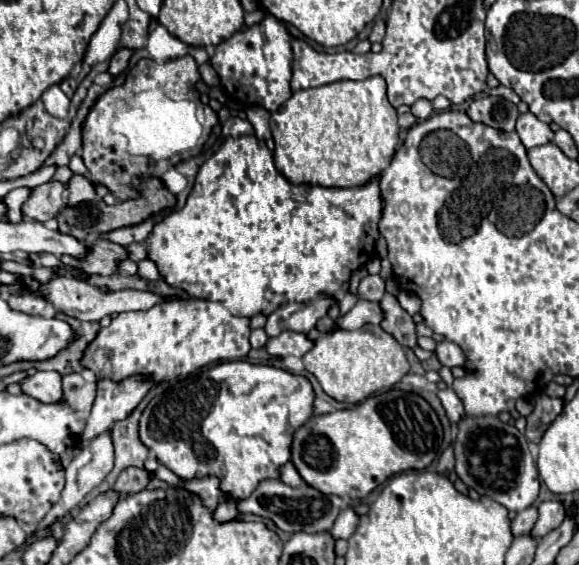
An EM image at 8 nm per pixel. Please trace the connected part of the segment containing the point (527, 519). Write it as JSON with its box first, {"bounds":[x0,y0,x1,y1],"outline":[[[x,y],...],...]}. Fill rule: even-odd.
{"bounds":[512,505,538,537],"outline":[[[530,505],[528,509],[520,511],[516,515],[516,519],[512,521],[512,533],[518,537],[518,535],[524,535],[524,533],[530,533],[532,531],[532,525],[536,523],[536,517],[538,517],[538,509],[534,505]]]}

